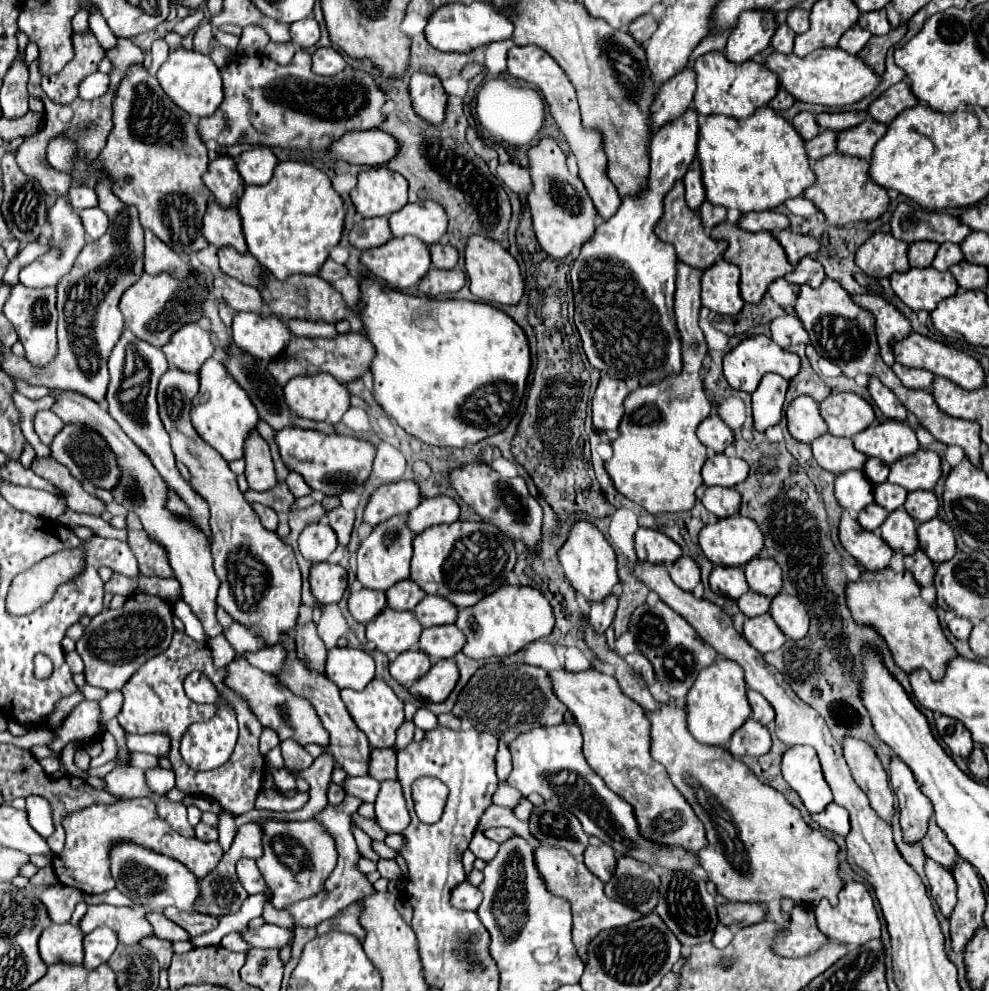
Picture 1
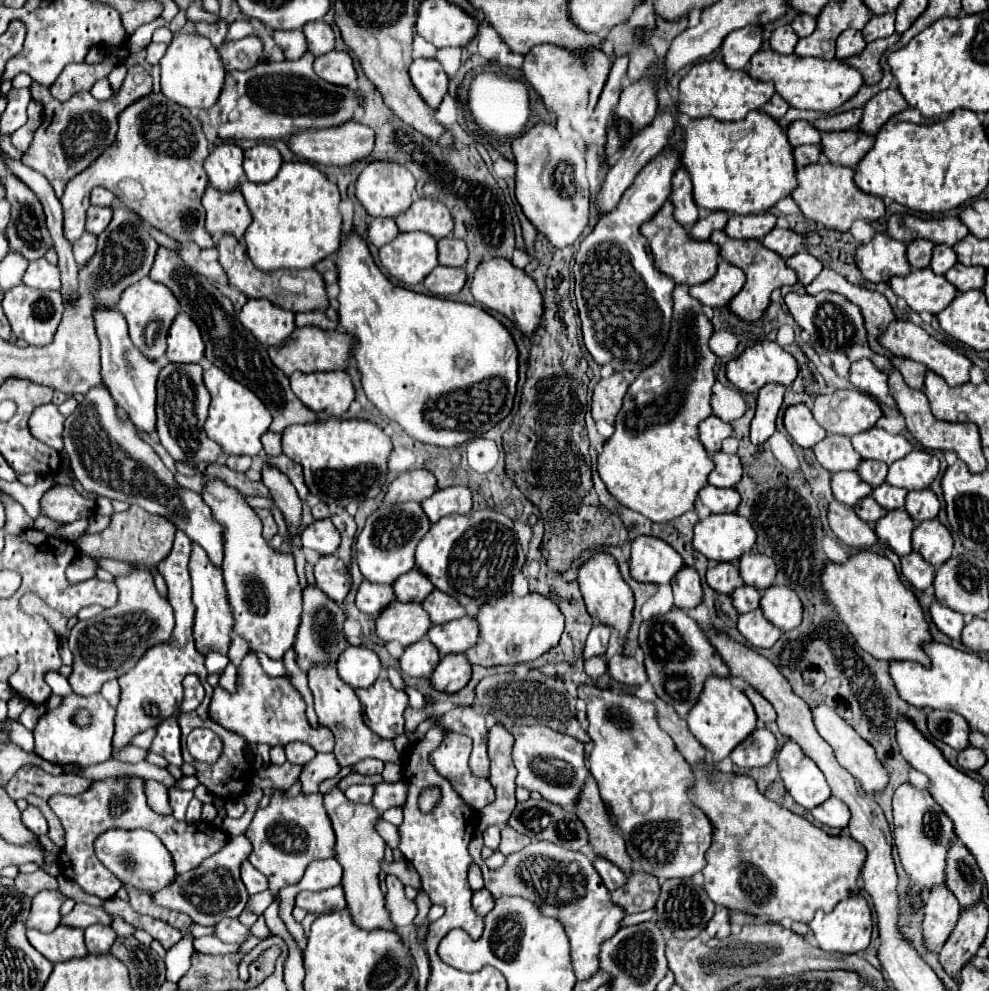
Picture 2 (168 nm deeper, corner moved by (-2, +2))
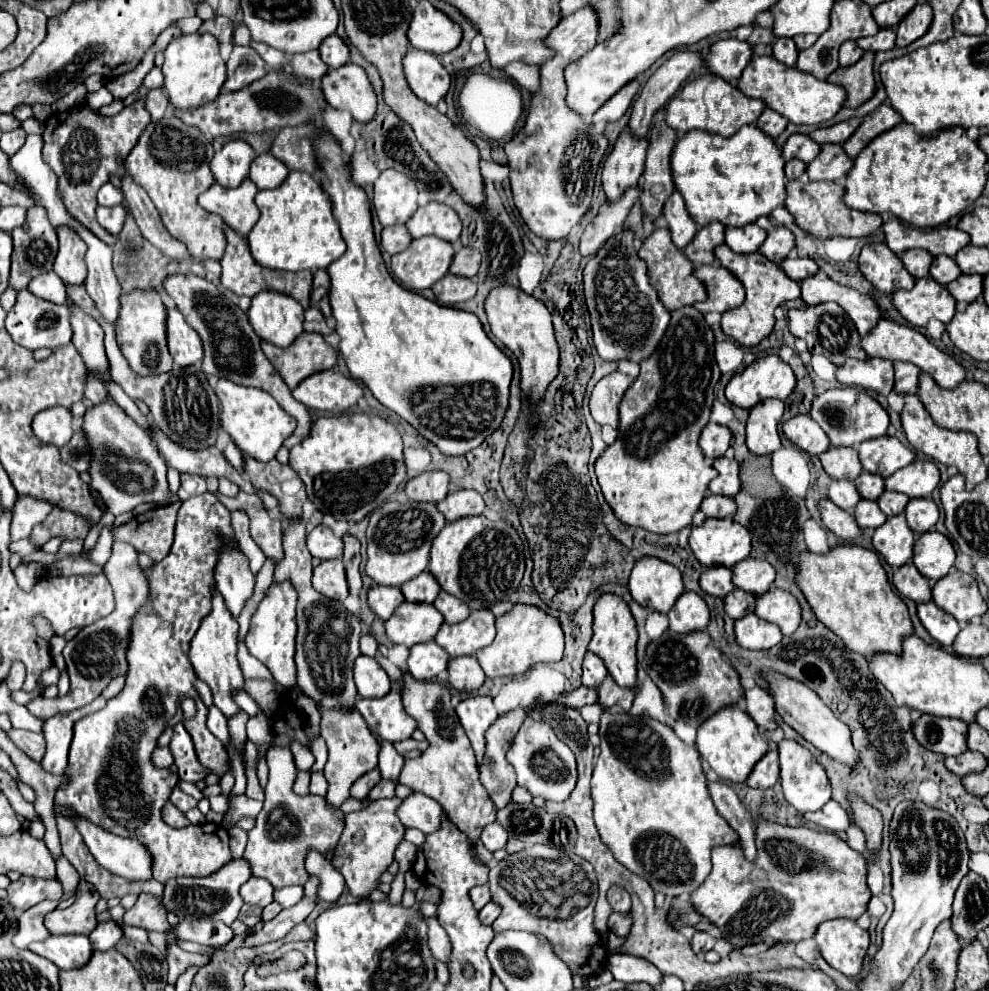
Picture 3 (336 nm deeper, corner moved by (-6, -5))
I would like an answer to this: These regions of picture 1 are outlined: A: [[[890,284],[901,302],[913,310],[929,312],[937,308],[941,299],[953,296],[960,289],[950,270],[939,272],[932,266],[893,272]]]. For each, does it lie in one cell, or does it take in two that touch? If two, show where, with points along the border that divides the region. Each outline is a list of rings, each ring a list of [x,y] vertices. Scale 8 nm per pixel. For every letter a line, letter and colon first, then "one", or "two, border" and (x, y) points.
A: one

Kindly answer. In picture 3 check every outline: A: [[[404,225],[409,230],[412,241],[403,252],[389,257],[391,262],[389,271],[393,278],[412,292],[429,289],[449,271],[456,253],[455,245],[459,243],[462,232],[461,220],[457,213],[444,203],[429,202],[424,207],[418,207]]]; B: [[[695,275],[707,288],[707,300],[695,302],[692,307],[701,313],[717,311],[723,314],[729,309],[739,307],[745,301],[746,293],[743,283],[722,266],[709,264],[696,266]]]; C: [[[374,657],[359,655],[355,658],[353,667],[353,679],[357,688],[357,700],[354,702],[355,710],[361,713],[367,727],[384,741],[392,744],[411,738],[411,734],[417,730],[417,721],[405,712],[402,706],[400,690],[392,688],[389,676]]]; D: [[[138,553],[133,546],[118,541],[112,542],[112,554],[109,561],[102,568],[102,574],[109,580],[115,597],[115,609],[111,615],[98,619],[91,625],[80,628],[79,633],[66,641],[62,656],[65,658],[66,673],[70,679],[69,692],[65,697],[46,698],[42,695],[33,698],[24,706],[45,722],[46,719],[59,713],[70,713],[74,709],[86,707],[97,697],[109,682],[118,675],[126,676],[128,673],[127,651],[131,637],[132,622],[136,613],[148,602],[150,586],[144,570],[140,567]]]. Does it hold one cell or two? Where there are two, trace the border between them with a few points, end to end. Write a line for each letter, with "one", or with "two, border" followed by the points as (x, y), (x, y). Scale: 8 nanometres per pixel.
A: two, border (412, 238), (432, 234), (454, 245)
B: one
C: two, border (391, 687), (382, 696), (357, 698)
D: one

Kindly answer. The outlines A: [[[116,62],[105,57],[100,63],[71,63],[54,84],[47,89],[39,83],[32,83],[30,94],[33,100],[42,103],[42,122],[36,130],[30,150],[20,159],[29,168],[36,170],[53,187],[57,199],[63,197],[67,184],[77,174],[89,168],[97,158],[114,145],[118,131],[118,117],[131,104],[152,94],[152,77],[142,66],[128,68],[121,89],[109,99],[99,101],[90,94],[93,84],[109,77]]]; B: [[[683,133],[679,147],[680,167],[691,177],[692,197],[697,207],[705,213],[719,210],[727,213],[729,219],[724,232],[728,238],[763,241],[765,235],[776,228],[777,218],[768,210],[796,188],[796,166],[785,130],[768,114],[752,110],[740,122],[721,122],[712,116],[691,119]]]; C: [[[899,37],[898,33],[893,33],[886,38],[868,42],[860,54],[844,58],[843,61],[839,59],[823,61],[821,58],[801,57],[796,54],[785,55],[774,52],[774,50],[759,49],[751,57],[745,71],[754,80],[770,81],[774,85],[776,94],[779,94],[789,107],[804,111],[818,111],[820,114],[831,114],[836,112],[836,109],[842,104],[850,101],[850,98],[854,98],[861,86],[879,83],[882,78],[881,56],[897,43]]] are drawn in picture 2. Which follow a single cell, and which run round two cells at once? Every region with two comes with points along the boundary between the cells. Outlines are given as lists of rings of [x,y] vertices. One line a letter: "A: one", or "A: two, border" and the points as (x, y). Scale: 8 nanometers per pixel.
A: two, border (48, 88), (51, 95), (59, 100), (69, 99), (75, 93), (82, 90), (89, 91)
B: two, border (767, 211), (753, 214), (729, 215)
C: two, border (841, 61), (854, 68), (860, 74), (864, 84)

